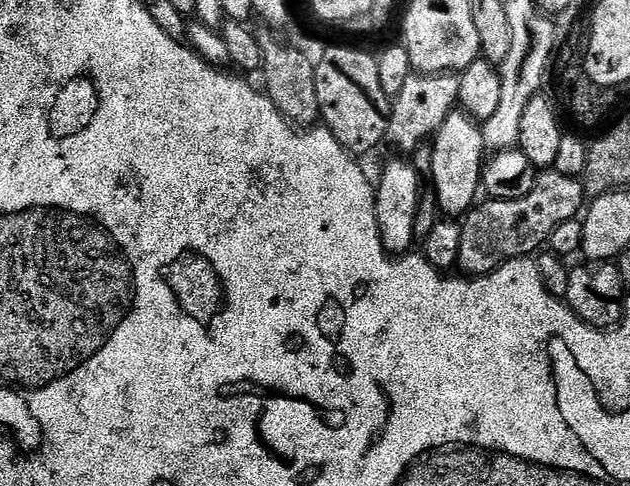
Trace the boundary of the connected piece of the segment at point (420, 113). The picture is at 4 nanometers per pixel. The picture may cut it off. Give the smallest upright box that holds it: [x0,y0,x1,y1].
[387,73,460,149]

